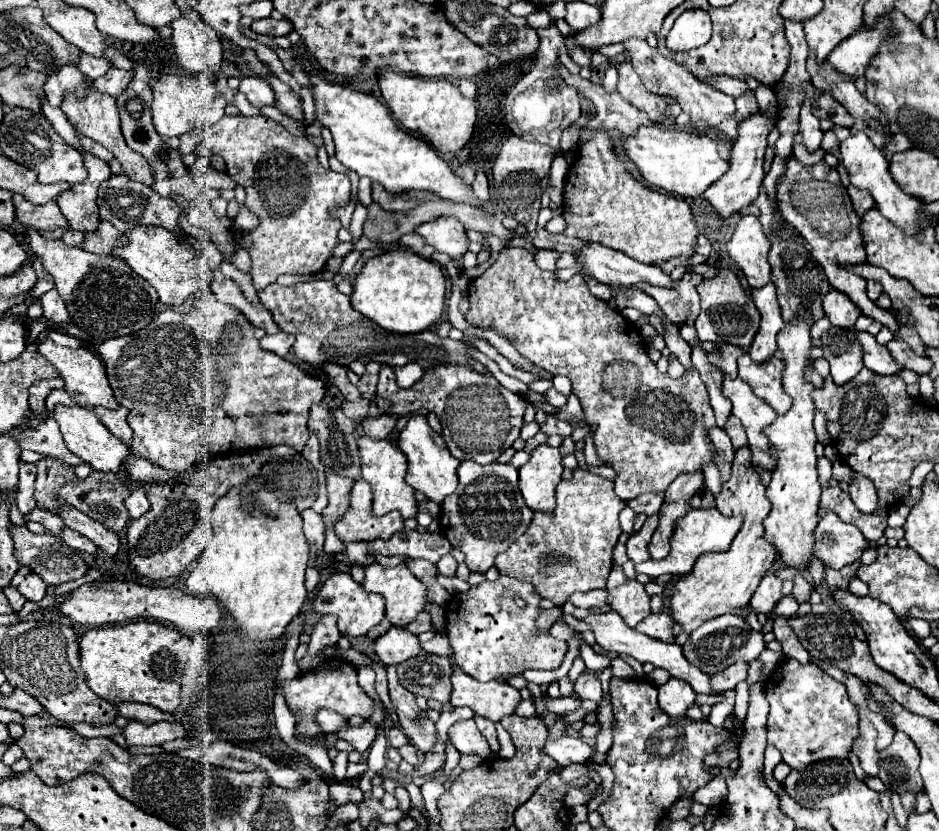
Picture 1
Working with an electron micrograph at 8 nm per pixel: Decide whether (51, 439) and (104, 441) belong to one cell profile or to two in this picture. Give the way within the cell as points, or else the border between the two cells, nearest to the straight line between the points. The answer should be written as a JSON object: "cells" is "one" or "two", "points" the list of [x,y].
{"cells":"two","points":[[51,417],[59,424],[60,432],[68,450],[85,463]]}

